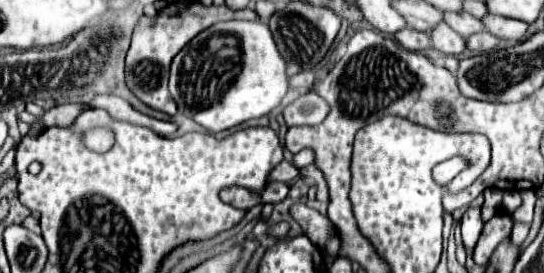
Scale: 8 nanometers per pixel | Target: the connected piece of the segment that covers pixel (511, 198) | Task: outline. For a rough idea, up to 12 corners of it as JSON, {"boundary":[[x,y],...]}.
{"boundary":[[518,190],[504,192],[504,210],[512,214],[522,206]]}

